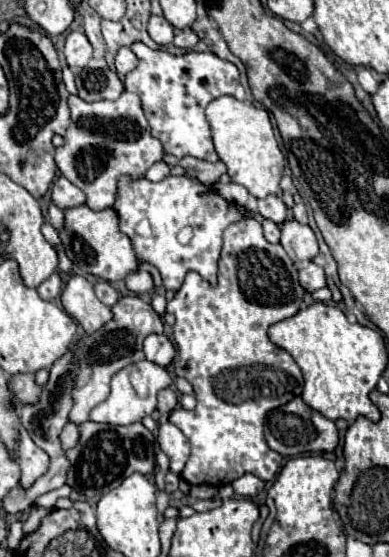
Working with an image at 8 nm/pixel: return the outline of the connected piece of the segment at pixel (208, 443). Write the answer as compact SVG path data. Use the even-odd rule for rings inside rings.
M244 219L244 221L238 221L234 225L230 225L224 233L224 247L222 247L222 257L220 257L220 275L218 275L218 285L216 287L210 287L210 283L206 283L196 271L188 271L186 273L186 279L184 279L184 285L176 291L174 299L168 303L168 313L172 313L176 317L176 323L173 325L173 341L175 343L178 352L178 361L174 364L174 373L178 377L184 377L192 383L194 387L194 395L196 395L196 409L194 411L172 411L170 413L170 421L188 437L190 441L190 447L192 447L192 453L190 453L190 459L186 463L186 469L182 471L182 477L190 483L190 485L214 485L214 487L222 487L222 485L228 485L232 483L234 479L242 477L244 473L252 473L256 477L260 477L262 481L272 481L280 469L280 463L282 463L282 455L278 455L276 451L272 451L268 445L266 445L266 439L264 439L264 426L267 413L288 401L292 401L294 397L298 397L302 393L302 387L304 387L304 379L302 379L302 371L300 367L296 365L296 361L282 349L278 349L274 343L270 343L268 339L268 327L272 323L278 323L278 321L284 321L292 315L298 313L300 309L300 303L302 303L302 297L304 297L304 289L300 287L298 283L298 269L296 265L290 261L288 253L280 247L280 245L270 245L264 237L262 237L262 225L254 219Z

